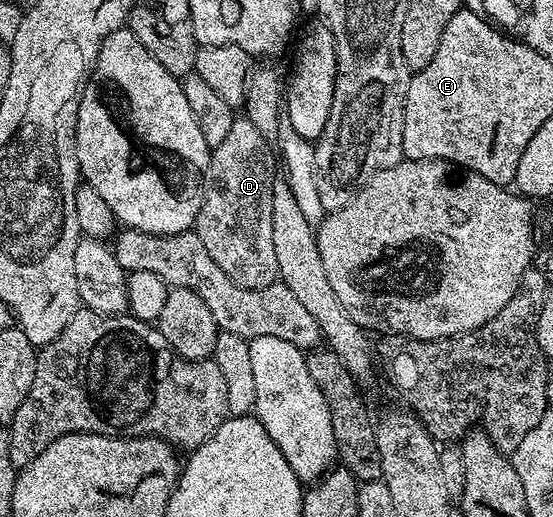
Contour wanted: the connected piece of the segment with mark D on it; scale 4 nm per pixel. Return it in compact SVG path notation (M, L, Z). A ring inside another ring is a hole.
M235 117L224 144L213 147L204 200L193 225L212 260L245 290L259 290L279 281L276 248L272 245L272 184L276 171L270 146L271 139L260 136L249 118Z

